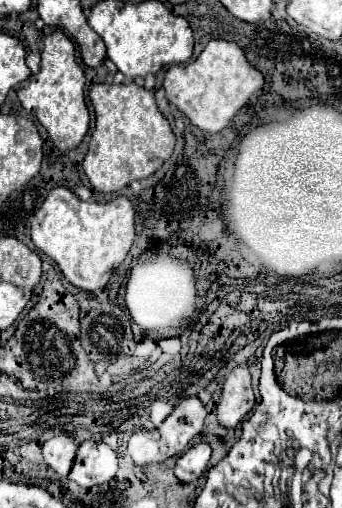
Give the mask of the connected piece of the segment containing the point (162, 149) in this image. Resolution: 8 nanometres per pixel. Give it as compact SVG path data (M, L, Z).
M135 83L93 85L89 99L95 109L95 131L89 139L89 149L83 159L83 171L95 191L115 193L135 179L153 175L173 153L175 135L157 109L153 91Z

